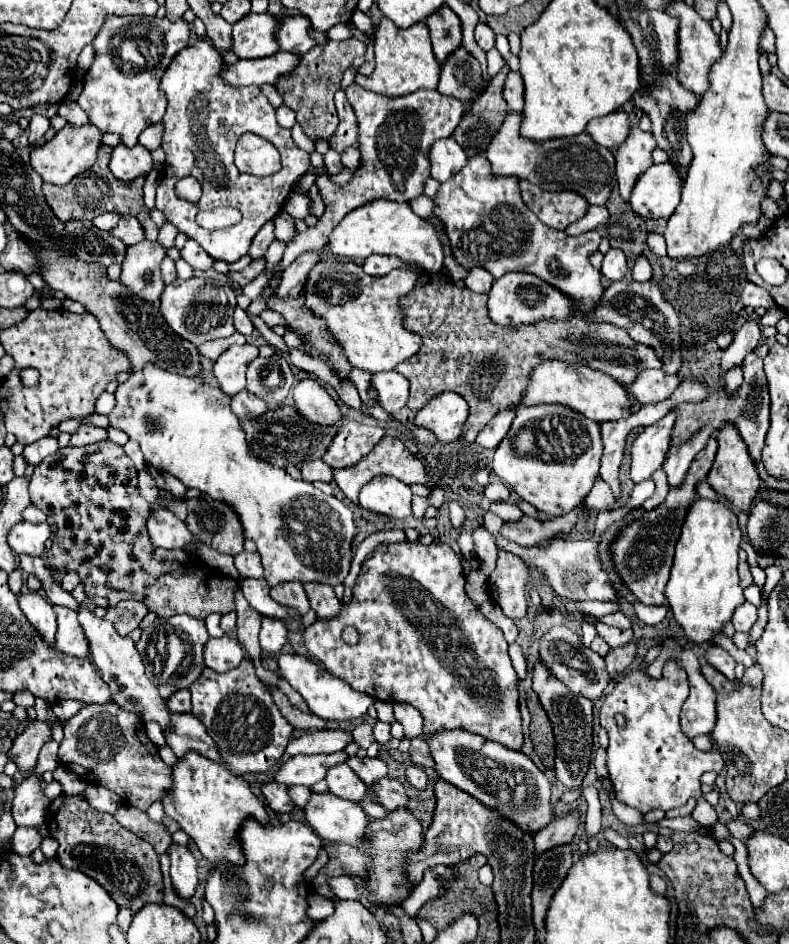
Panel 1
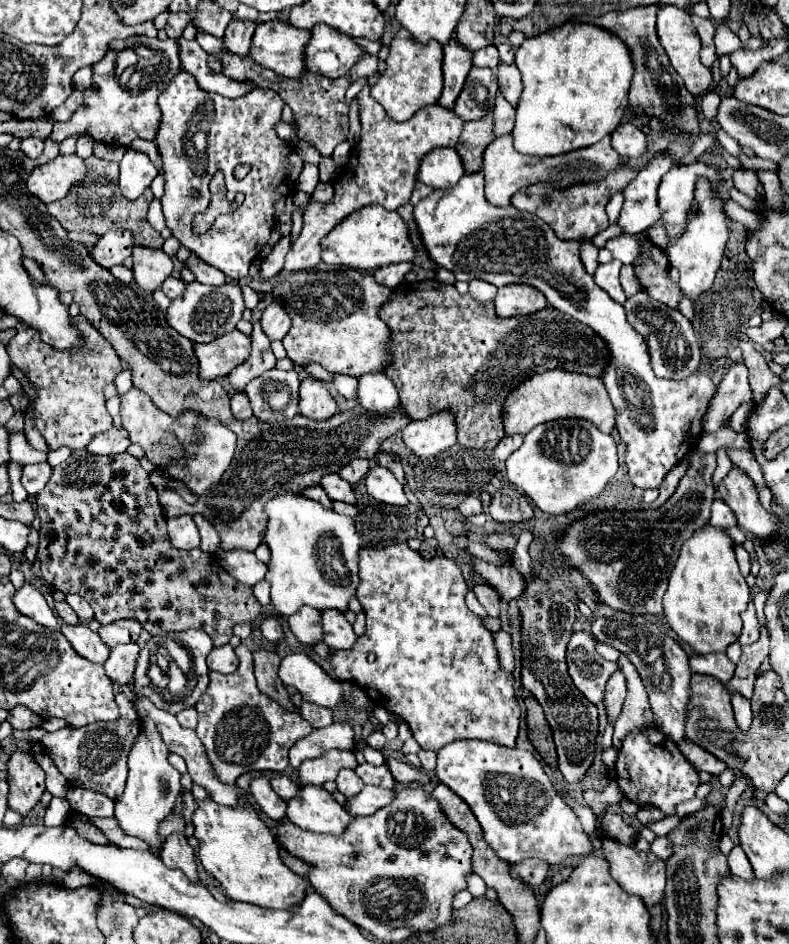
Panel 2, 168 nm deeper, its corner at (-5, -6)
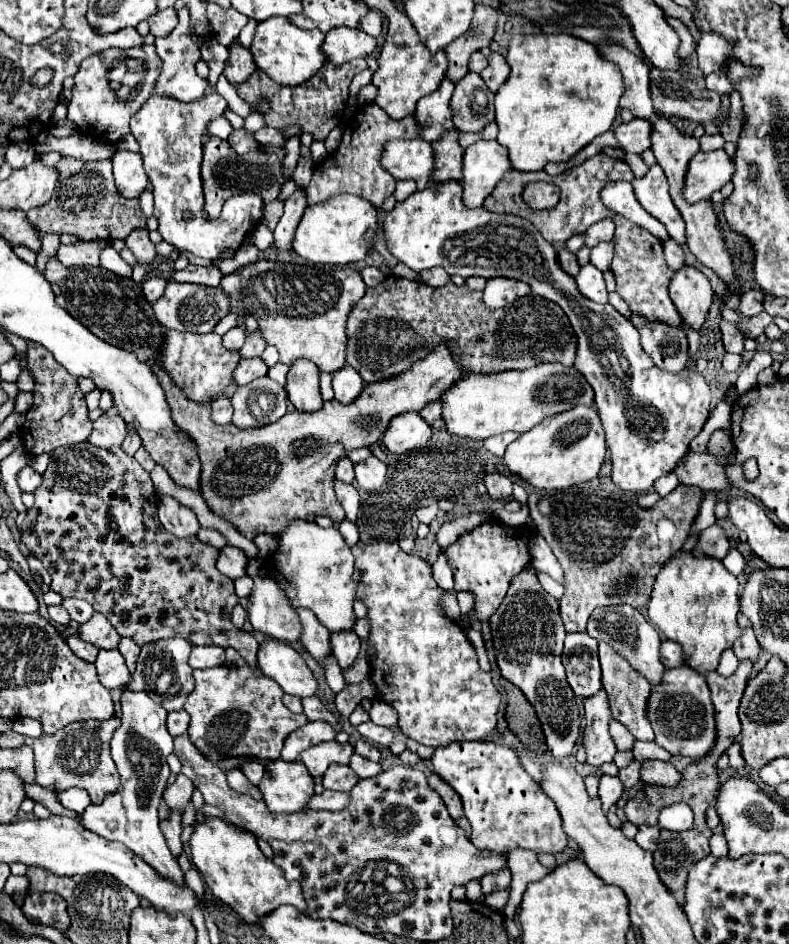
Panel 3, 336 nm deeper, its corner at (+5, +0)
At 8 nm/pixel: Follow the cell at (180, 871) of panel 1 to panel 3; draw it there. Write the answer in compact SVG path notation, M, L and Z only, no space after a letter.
M171 810L171 816L161 822L161 832L165 834L165 840L167 840L171 854L177 858L183 850L183 844L181 844L181 812Z

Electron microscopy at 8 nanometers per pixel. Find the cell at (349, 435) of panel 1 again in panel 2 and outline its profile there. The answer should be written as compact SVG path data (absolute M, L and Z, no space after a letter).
M353 460L345 468L341 468L339 476L349 484L357 484L367 476L367 472L369 472L369 460Z

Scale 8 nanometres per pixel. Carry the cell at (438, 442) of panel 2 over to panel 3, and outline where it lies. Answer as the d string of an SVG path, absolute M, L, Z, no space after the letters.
M405 412L391 420L383 434L383 444L389 452L405 454L425 446L433 436L433 428L419 416L419 412Z

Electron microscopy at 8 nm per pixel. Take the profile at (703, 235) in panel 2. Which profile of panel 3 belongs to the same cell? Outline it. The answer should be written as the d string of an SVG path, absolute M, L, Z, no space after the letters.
M685 264L671 278L669 296L679 310L683 324L689 324L691 328L699 330L705 322L713 296L709 278L699 268Z

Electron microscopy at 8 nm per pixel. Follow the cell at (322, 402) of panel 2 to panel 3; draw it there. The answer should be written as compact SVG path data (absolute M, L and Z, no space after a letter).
M297 360L287 374L287 394L291 404L301 412L315 412L323 406L319 392L319 370L309 360Z

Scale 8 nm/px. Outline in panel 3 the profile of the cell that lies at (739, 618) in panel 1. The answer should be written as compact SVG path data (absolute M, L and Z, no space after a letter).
M739 614L737 622L739 622L739 628L741 628L741 636L735 640L733 650L735 650L739 660L753 660L755 662L761 648L759 648L759 642L757 642L755 634L753 634L753 628L749 626L749 618Z

